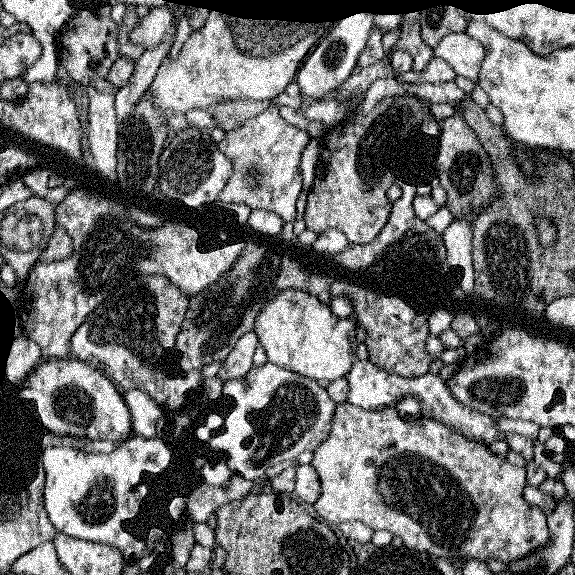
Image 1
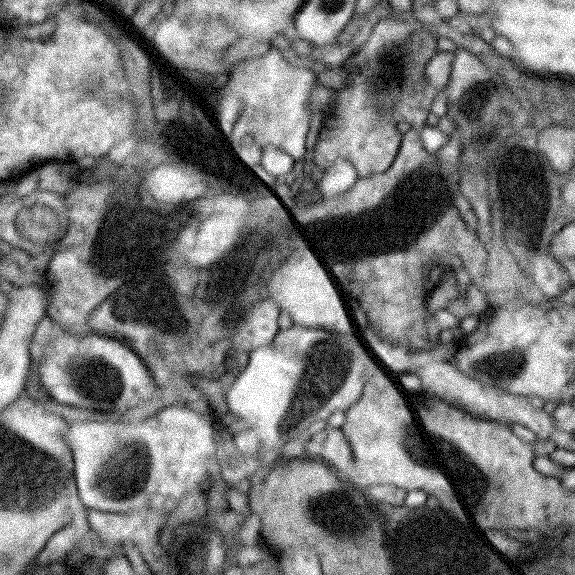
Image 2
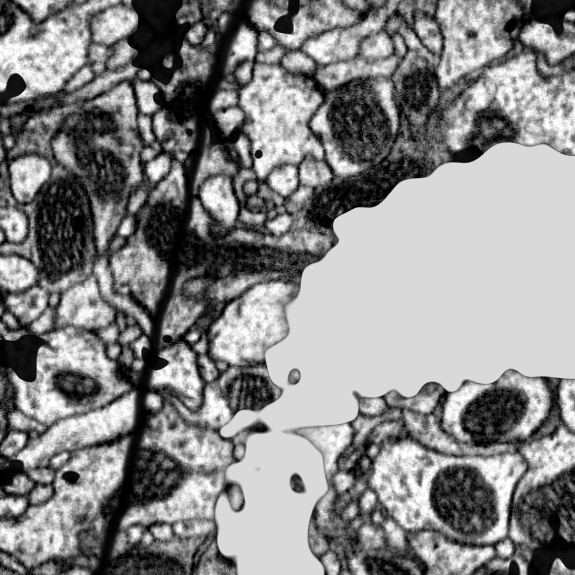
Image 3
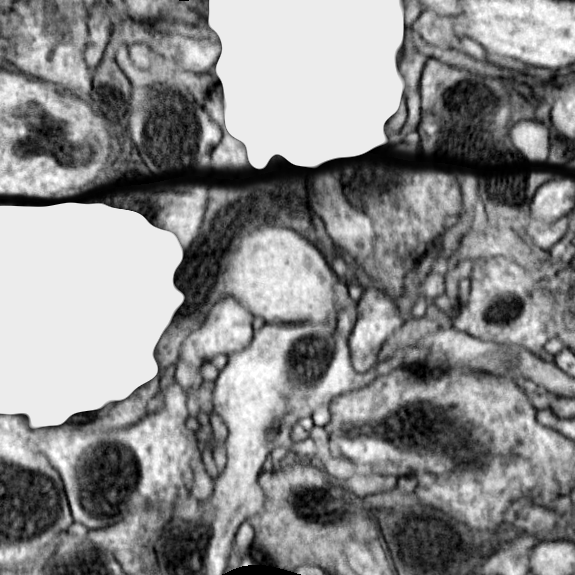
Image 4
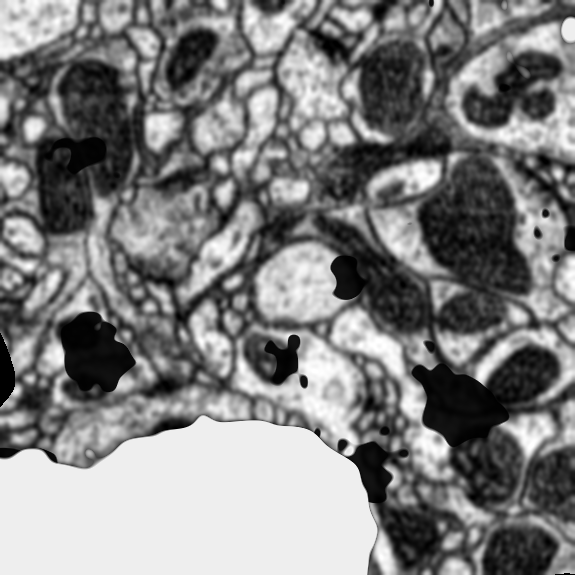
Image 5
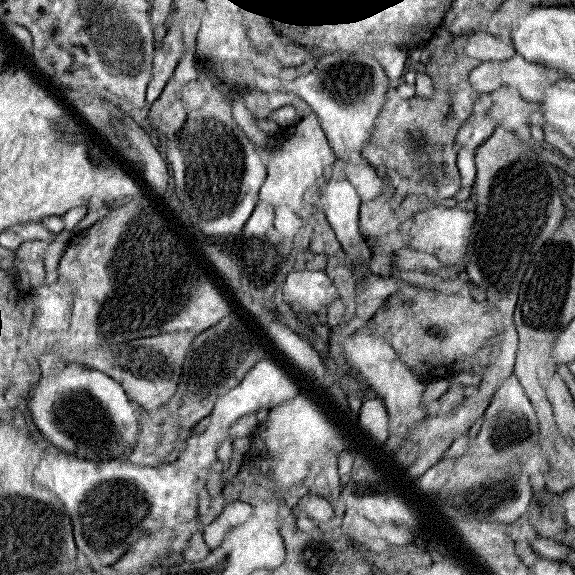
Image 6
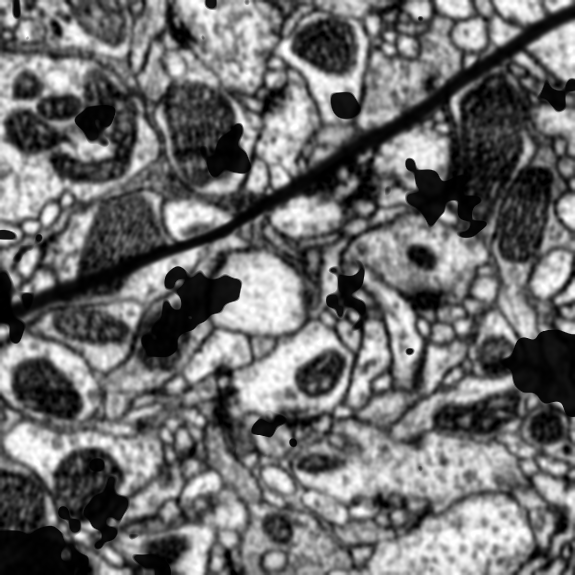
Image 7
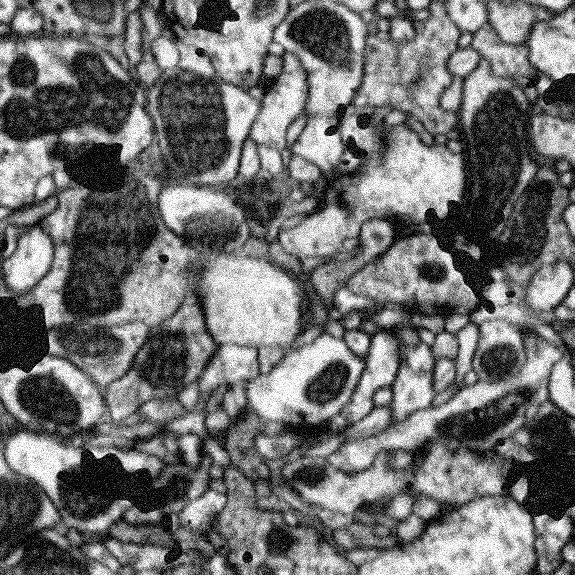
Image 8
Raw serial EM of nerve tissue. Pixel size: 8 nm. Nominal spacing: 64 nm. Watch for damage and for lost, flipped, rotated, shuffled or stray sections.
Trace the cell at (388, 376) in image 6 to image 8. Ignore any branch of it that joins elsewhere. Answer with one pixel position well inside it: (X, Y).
(413, 389)

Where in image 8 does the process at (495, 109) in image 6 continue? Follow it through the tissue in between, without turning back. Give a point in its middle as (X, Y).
(507, 61)

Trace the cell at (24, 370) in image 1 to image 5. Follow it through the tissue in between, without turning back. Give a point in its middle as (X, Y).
(568, 328)

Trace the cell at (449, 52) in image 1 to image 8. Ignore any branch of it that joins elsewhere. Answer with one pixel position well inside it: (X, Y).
(513, 22)

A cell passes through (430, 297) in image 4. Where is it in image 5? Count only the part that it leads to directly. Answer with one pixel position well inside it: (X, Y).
(149, 306)

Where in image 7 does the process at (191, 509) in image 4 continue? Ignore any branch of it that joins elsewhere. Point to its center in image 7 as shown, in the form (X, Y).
(169, 514)

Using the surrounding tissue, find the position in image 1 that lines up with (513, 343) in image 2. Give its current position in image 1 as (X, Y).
(515, 363)

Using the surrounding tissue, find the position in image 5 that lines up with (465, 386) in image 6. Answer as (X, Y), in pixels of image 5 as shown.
(130, 287)

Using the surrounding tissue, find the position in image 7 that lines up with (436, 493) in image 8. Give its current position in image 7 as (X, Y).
(432, 485)

